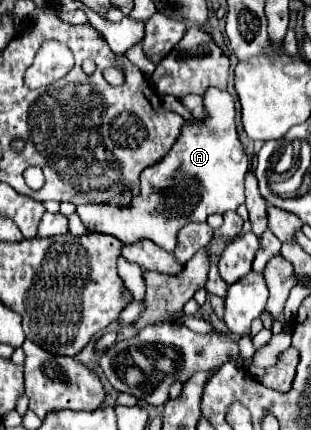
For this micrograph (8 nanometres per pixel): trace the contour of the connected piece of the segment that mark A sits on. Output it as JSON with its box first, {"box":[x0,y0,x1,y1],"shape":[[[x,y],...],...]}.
{"box":[75,87,249,251],"shape":[[[215,87],[205,93],[203,101],[209,111],[209,119],[205,119],[205,125],[189,125],[187,123],[183,127],[181,137],[173,145],[171,153],[167,153],[157,165],[147,167],[141,173],[141,195],[137,195],[135,201],[131,201],[131,205],[127,209],[119,209],[119,207],[111,207],[111,205],[103,205],[103,203],[101,205],[85,203],[85,205],[77,207],[75,213],[79,215],[83,225],[89,227],[89,231],[113,235],[125,243],[135,243],[139,239],[151,239],[153,243],[157,243],[165,251],[173,251],[175,241],[177,241],[177,233],[181,227],[185,227],[187,223],[193,223],[193,221],[205,221],[211,213],[225,213],[225,211],[237,209],[239,205],[245,203],[243,179],[249,169],[249,157],[245,155],[243,145],[237,137],[235,101],[229,93],[215,89]]]}

